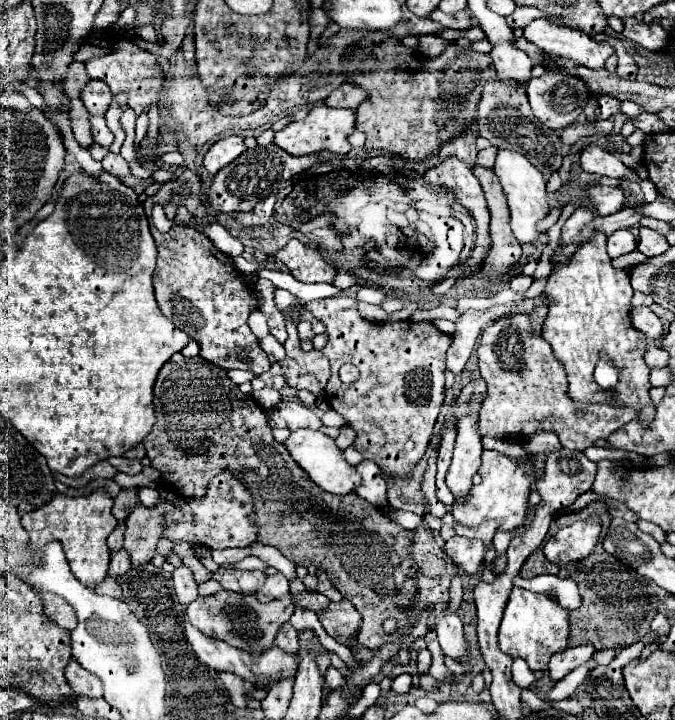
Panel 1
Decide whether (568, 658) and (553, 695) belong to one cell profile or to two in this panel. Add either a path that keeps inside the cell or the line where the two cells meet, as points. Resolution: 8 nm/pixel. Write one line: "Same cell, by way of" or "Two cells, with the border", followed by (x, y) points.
Two cells, with the border (555, 682), (559, 682), (561, 679), (563, 679), (563, 677), (566, 677), (572, 670), (575, 670), (575, 667), (583, 666), (583, 663), (588, 662)

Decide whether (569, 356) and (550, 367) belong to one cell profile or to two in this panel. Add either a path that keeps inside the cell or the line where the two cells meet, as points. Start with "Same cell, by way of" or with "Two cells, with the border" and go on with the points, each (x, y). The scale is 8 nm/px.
Two cells, with the border (542, 335), (551, 344), (557, 359), (564, 365), (568, 379), (568, 394), (577, 403), (577, 407), (583, 410), (587, 408), (589, 403), (598, 403)

